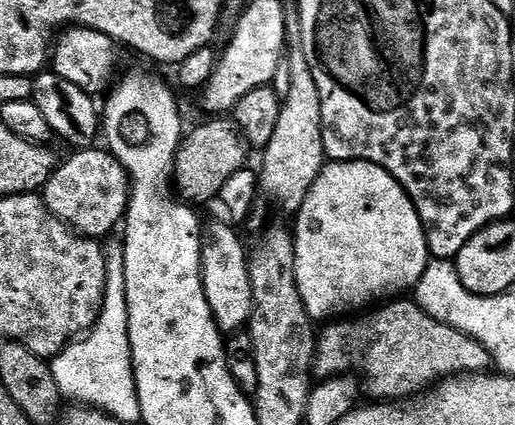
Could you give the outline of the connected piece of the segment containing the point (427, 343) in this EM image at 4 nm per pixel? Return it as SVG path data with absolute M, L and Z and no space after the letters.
M410 298L383 303L357 318L342 318L323 328L326 329L316 336L313 375L334 377L355 368L366 375L374 398L386 402L421 393L443 378L481 373L492 364L480 342L448 324L434 321Z

